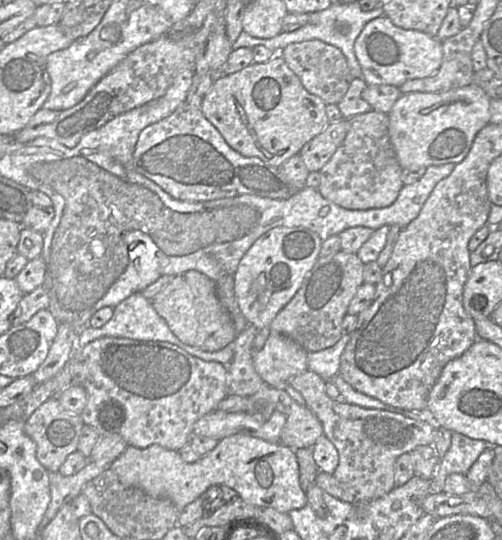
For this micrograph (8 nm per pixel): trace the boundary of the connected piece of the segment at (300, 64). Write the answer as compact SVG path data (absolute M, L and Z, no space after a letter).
M321 40L291 43L279 53L289 68L299 77L306 90L320 97L326 104L338 104L353 79L347 59L341 50Z

